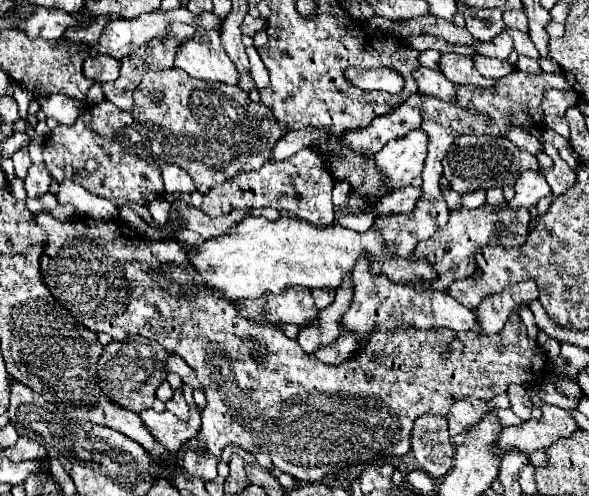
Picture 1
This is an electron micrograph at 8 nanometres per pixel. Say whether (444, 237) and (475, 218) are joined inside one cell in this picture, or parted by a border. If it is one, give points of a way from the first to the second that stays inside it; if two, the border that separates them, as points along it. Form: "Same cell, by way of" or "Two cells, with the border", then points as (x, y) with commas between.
Same cell, by way of (448, 233)

